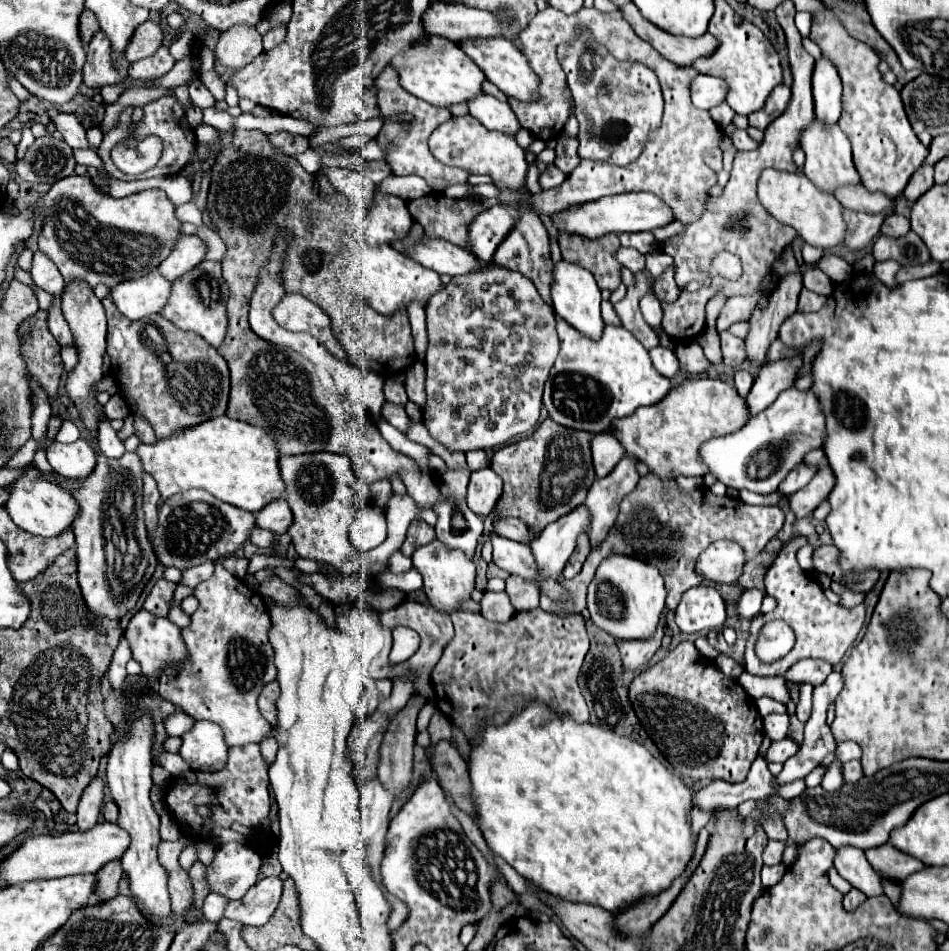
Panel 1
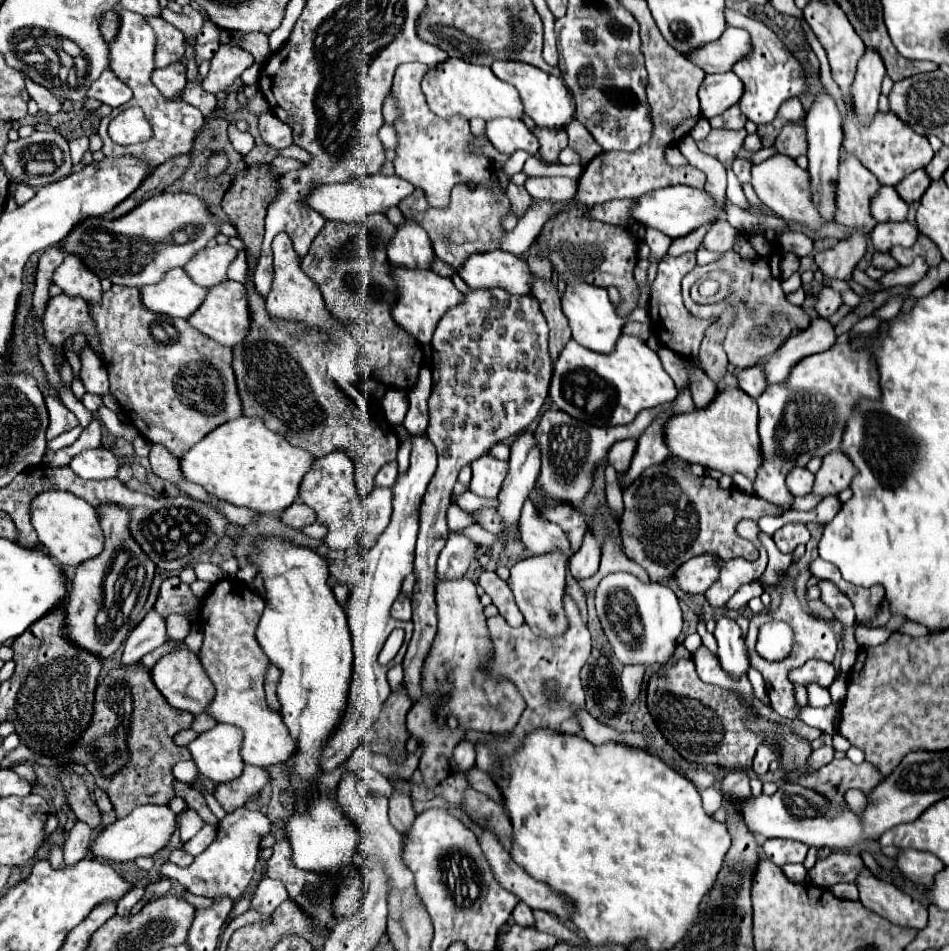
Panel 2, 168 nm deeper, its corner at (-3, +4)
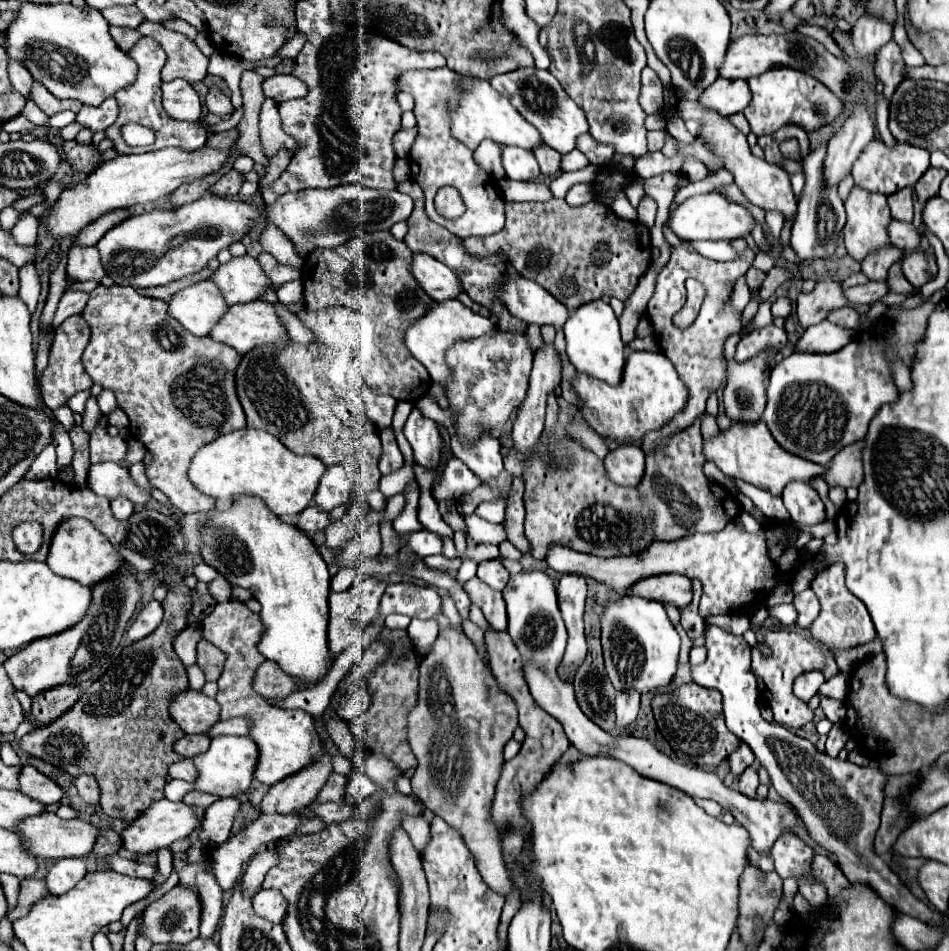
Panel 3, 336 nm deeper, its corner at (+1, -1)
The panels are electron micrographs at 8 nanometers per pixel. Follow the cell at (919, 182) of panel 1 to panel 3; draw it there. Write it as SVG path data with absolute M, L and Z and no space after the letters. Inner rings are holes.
M901 188L895 194L891 194L887 198L889 208L891 208L891 216L903 222L911 222L913 218L913 188Z

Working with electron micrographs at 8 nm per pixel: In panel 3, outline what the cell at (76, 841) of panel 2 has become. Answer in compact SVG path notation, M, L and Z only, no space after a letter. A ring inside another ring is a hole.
M65 858L57 860L57 864L47 874L47 888L49 894L59 896L71 890L87 872L83 858Z

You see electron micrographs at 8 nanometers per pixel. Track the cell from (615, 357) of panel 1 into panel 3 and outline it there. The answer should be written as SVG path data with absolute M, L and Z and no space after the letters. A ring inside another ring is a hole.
M625 352L625 368L621 374L621 384L609 386L603 380L585 376L575 370L575 376L569 380L573 390L579 396L581 406L575 406L583 420L603 438L615 440L619 444L639 444L643 434L657 430L667 424L687 402L687 388L679 380L673 364L665 358L663 352Z

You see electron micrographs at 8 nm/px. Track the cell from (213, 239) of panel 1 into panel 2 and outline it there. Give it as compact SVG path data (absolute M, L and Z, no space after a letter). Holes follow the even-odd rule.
M239 251L239 255L237 255L237 259L231 263L231 267L229 267L229 279L233 279L233 281L239 281L239 283L247 283L247 279L251 279L251 275L247 275L249 271L247 271L247 259L245 259L245 253L243 251Z

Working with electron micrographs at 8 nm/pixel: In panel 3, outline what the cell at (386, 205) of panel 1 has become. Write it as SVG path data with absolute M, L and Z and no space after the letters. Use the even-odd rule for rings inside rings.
M415 252L411 260L411 274L433 300L457 298L457 294L463 292L461 282L453 274L453 270L433 256Z

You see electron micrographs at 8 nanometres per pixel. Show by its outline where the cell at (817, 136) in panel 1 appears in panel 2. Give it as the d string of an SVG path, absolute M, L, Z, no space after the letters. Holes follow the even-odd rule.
M847 155L847 161L839 165L837 181L837 215L835 221L869 235L877 221L871 215L871 199L881 189L881 183L875 179L867 167L853 155Z

